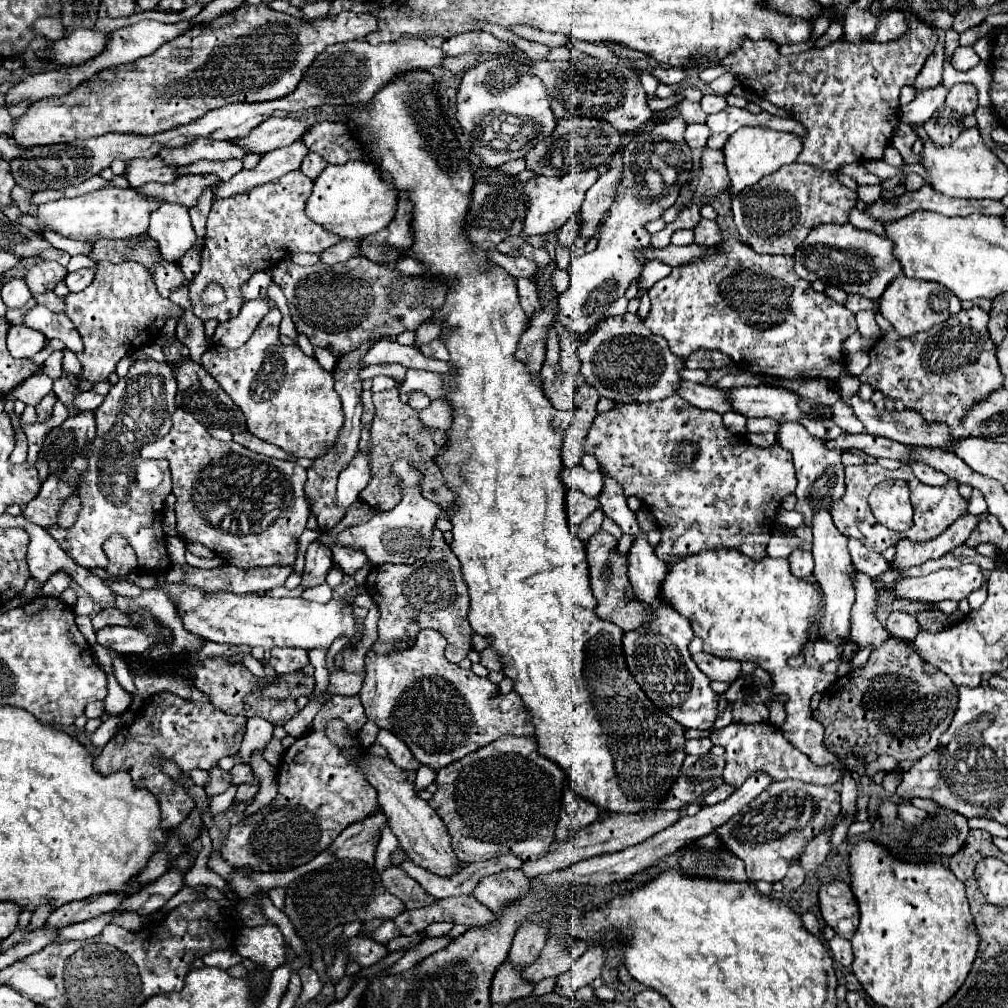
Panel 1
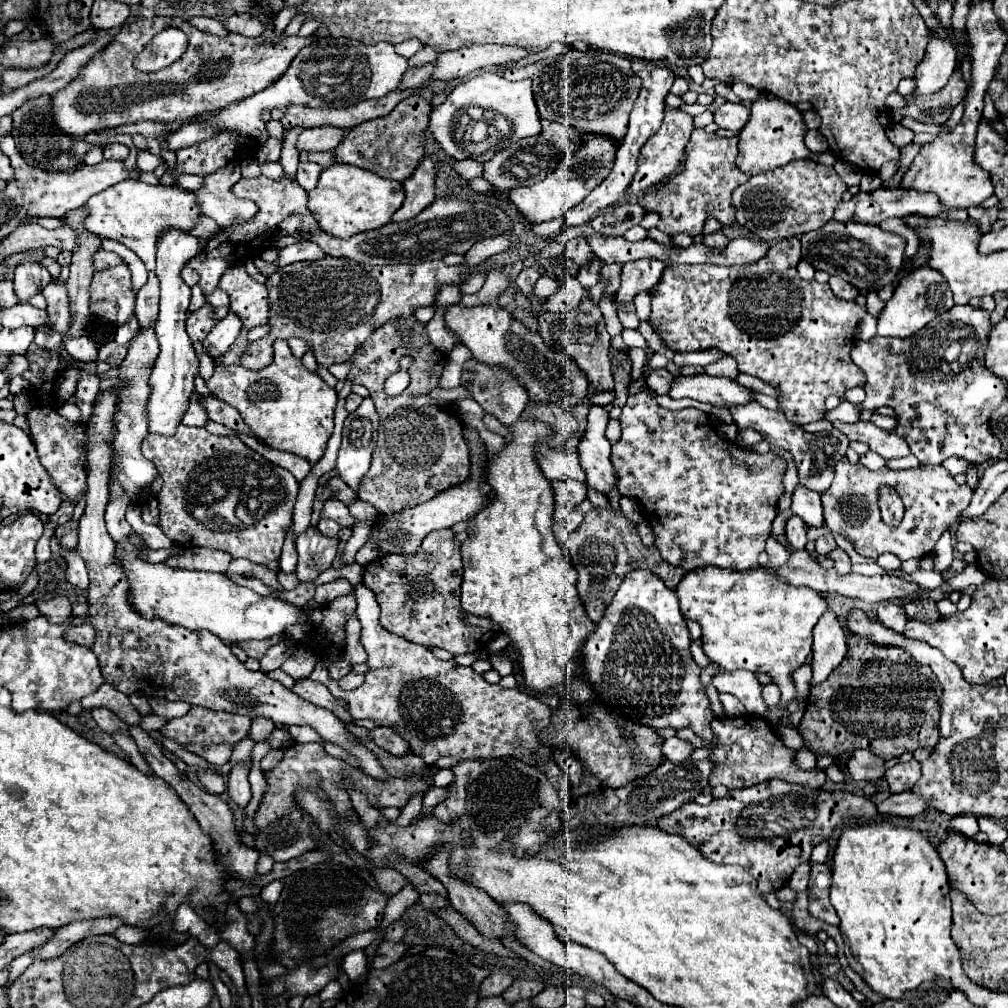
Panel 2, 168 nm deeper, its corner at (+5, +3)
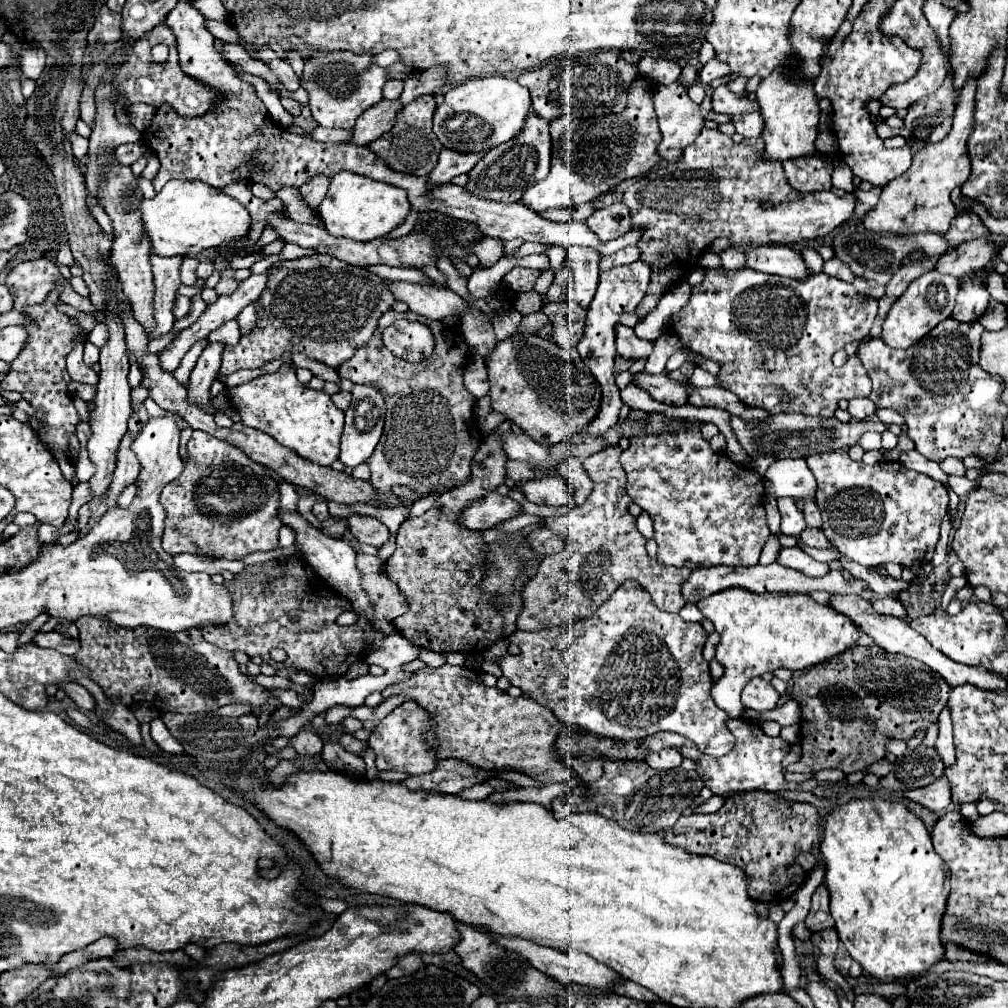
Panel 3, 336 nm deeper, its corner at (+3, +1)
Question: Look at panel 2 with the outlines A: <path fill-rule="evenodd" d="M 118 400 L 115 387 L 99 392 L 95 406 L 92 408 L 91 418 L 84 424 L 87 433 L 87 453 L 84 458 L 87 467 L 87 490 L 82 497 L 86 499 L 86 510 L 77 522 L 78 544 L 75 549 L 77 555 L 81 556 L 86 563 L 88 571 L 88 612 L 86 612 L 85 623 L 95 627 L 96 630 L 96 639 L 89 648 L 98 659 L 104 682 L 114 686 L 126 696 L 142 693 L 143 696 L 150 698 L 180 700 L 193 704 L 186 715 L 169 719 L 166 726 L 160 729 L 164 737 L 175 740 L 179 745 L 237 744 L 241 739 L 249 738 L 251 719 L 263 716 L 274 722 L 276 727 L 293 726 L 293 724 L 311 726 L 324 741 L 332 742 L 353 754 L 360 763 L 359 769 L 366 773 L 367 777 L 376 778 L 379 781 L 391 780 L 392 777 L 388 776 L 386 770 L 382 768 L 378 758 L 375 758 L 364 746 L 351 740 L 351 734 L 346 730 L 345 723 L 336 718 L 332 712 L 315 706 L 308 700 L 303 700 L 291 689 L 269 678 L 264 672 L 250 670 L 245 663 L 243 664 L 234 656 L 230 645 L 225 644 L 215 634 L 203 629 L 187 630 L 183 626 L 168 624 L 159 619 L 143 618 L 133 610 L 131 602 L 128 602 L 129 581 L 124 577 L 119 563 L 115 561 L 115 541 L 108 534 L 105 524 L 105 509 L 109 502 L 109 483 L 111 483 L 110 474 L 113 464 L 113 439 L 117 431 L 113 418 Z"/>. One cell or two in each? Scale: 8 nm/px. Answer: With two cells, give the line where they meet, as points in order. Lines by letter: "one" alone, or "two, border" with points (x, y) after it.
A: two, border (192, 705), (239, 713), (246, 715), (250, 719)

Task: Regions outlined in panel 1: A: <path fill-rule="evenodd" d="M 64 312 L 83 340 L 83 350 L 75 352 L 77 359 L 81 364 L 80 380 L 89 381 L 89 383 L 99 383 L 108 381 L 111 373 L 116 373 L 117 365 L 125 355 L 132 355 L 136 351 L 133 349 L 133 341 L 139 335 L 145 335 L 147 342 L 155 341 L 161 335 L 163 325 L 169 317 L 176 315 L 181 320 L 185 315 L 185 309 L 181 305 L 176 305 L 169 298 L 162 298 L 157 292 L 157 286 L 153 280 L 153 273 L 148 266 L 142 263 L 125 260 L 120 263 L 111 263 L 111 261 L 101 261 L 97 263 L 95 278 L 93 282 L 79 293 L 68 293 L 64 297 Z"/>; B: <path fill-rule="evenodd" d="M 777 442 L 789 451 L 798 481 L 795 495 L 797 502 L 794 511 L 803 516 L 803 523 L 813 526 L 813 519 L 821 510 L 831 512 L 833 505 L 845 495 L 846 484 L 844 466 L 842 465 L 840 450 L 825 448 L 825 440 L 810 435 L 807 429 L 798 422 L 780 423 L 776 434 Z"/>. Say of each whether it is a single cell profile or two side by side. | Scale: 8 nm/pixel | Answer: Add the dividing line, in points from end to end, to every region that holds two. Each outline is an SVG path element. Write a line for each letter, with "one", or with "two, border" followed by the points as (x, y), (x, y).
A: one
B: one

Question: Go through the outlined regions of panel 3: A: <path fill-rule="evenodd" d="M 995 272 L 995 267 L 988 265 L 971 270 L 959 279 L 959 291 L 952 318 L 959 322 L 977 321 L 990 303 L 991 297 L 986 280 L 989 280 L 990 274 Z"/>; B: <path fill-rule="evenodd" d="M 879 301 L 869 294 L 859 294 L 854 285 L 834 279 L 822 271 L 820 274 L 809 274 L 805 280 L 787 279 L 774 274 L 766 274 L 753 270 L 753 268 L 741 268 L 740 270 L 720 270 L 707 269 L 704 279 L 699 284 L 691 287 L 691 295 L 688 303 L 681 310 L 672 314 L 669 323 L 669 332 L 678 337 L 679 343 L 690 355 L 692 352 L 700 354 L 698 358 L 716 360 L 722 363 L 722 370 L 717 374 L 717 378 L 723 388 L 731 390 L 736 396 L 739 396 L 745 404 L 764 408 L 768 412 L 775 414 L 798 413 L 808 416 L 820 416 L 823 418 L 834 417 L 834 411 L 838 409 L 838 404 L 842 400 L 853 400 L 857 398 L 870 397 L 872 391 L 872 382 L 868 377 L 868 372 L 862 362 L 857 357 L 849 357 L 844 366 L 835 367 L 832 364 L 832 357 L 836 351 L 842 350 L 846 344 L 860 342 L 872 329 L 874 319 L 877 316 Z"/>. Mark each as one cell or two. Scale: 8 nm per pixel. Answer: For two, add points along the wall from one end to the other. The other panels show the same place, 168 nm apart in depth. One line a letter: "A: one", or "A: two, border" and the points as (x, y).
A: one
B: one

